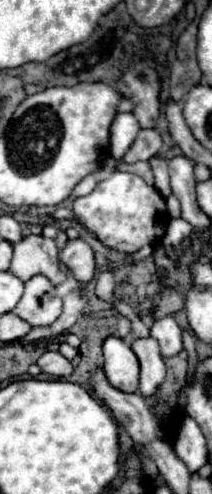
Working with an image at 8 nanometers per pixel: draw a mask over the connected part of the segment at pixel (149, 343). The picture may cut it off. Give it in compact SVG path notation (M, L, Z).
M135 339L131 341L131 347L139 359L141 365L141 381L139 381L139 391L145 397L151 397L157 393L157 387L165 379L165 363L159 353L159 345L155 339Z

